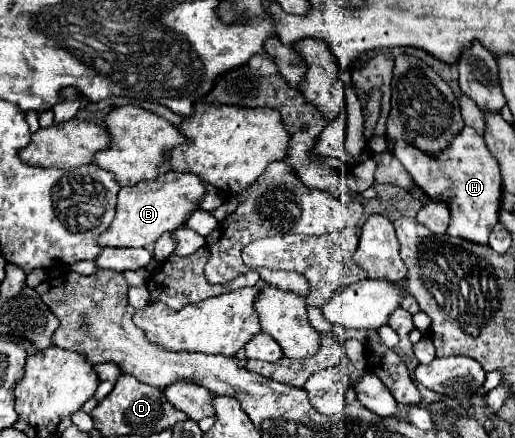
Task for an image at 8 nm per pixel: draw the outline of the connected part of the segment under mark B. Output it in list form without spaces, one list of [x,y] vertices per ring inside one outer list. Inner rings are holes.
[[[168,172],[160,178],[154,178],[152,182],[138,182],[136,186],[124,186],[118,192],[118,204],[116,204],[116,216],[108,230],[100,234],[98,246],[106,248],[144,248],[148,244],[154,244],[164,232],[176,230],[184,226],[184,222],[190,218],[194,210],[198,210],[198,204],[202,202],[206,190],[202,180],[196,174],[182,174],[182,172]]]

